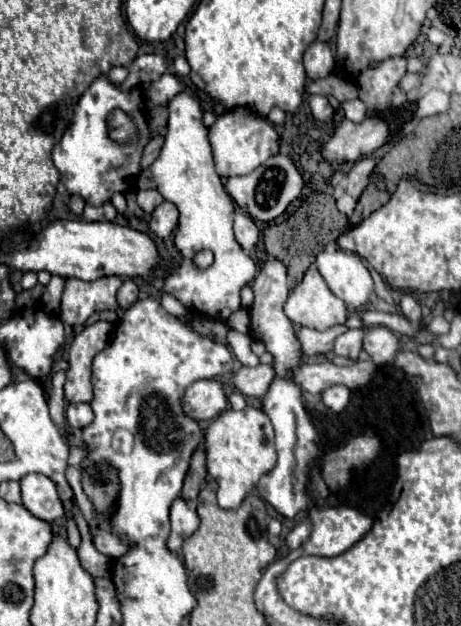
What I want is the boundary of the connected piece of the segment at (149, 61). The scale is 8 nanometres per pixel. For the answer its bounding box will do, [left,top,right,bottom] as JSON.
[120,53,190,91]

